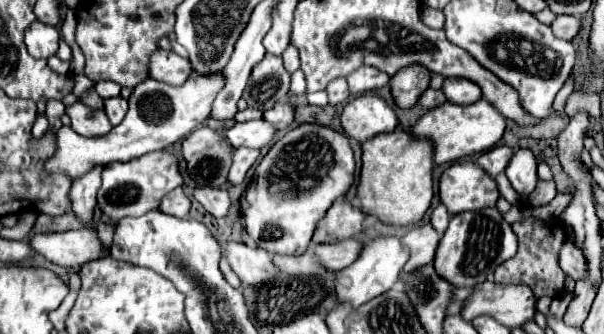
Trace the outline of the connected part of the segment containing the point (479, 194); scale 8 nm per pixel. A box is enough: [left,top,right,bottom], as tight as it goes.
[439,163,499,215]

